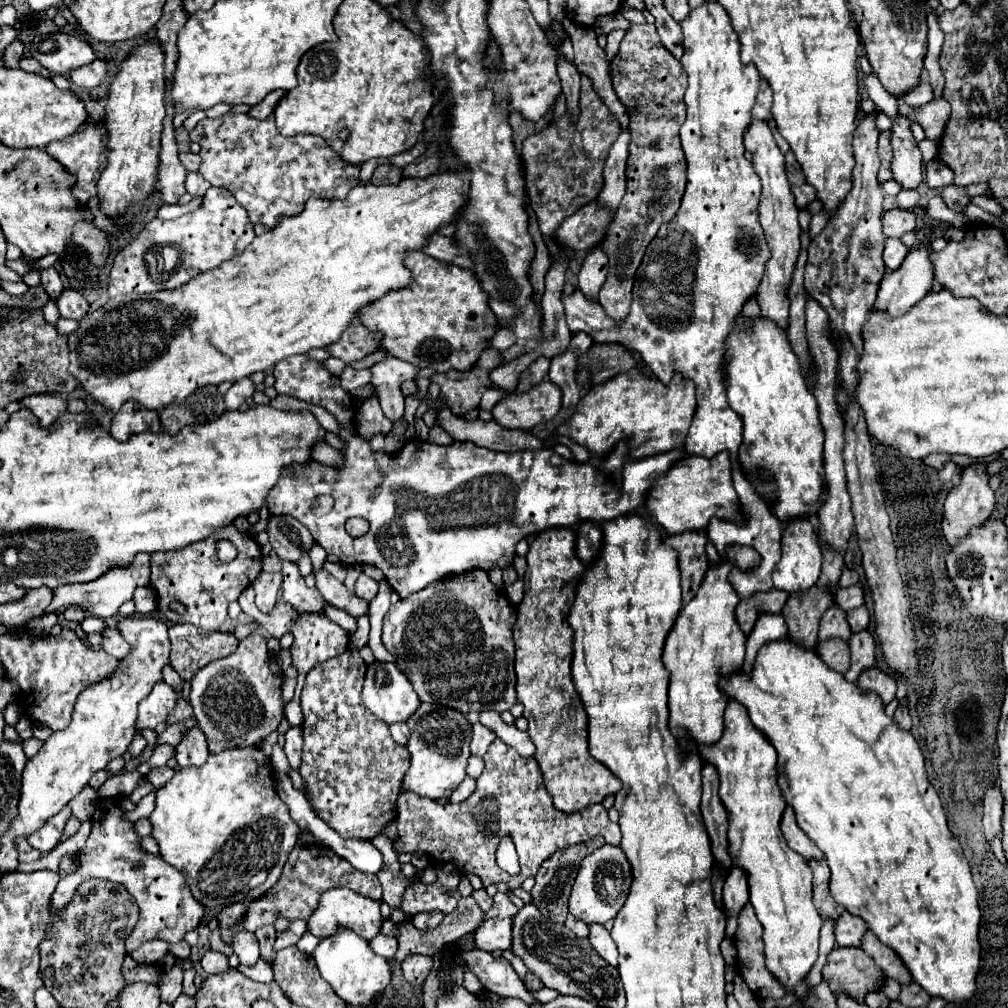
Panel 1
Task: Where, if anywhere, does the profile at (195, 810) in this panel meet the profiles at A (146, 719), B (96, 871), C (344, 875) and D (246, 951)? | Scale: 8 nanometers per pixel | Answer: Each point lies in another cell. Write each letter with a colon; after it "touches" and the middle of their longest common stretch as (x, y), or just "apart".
A: apart
B: touches (184, 879)
C: touches (279, 877)
D: apart

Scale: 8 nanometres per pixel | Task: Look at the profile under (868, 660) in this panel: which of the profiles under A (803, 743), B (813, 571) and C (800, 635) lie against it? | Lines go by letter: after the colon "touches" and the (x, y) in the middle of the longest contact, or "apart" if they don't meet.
A: touches (848, 680)
B: apart
C: apart

